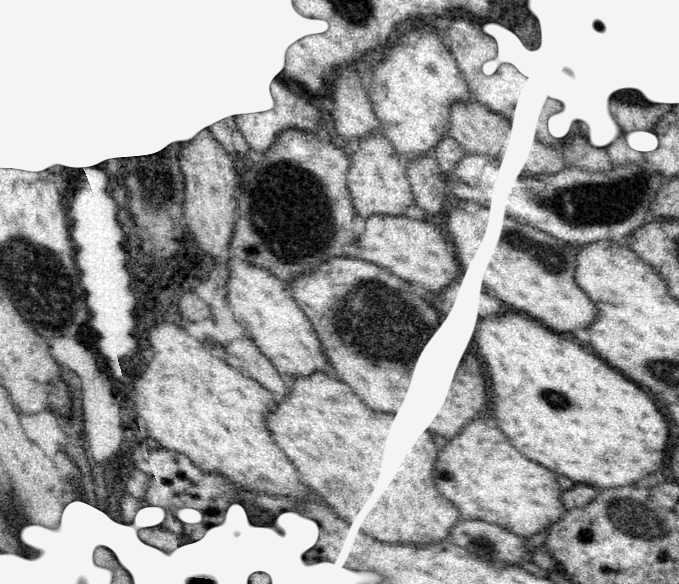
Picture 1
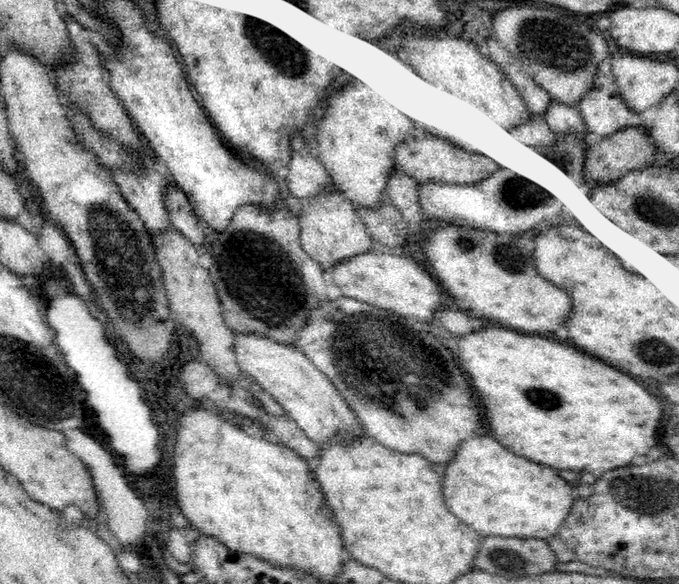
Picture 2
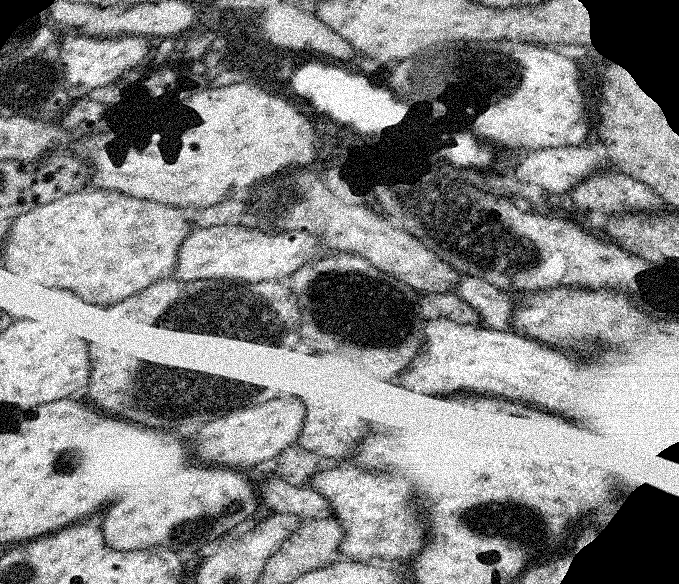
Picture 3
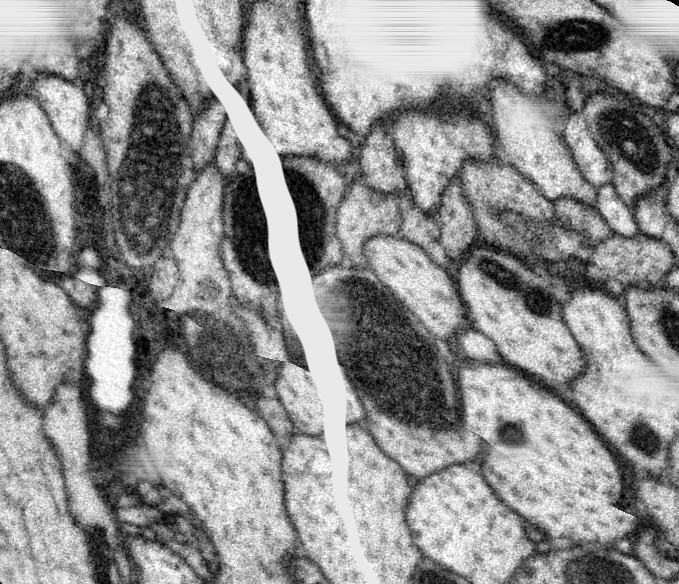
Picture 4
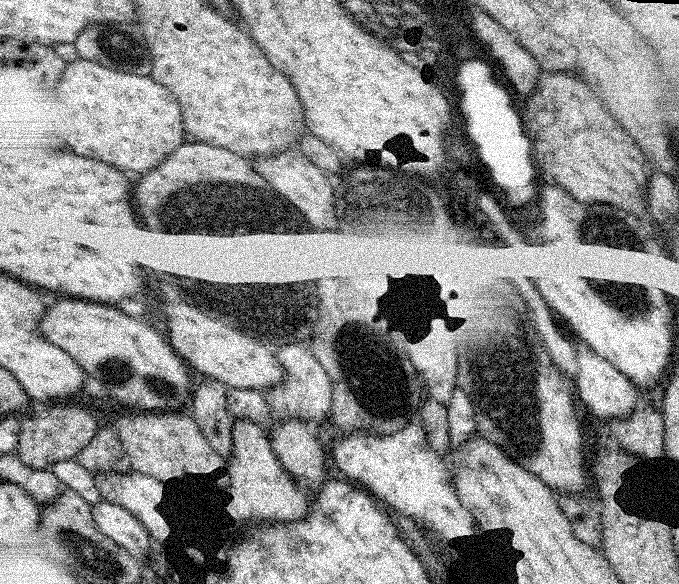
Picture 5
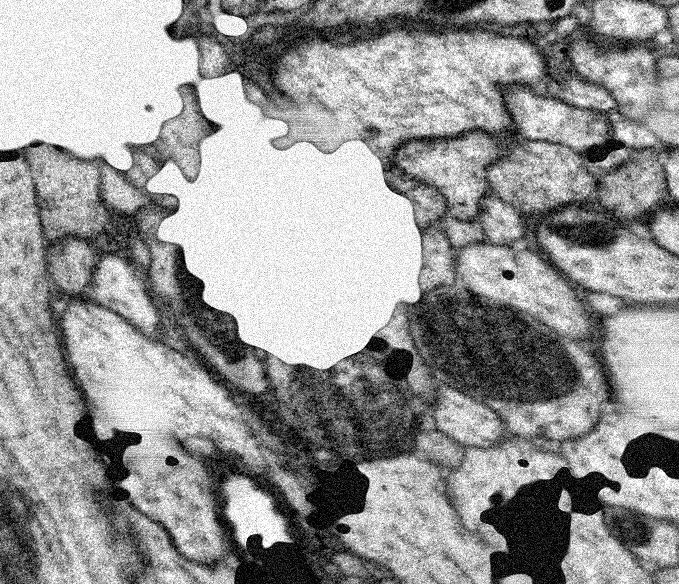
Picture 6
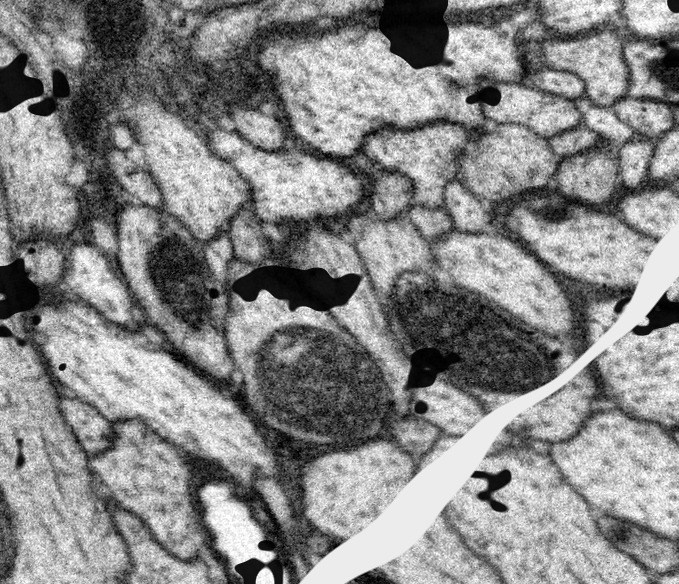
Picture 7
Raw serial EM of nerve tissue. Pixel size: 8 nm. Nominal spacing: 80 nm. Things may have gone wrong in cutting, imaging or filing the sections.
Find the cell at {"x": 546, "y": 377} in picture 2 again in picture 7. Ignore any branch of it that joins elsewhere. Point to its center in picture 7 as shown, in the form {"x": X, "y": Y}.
{"x": 677, "y": 365}

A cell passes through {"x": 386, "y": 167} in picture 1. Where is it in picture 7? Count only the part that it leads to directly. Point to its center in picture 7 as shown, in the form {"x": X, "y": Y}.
{"x": 386, "y": 247}

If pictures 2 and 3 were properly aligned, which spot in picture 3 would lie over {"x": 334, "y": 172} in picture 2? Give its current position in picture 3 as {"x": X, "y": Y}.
{"x": 383, "y": 473}

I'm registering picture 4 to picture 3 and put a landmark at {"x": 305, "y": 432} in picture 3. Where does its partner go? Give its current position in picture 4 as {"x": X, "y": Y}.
{"x": 383, "y": 224}

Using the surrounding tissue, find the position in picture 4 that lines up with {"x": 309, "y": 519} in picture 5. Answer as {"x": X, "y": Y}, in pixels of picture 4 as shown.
{"x": 400, "y": 119}

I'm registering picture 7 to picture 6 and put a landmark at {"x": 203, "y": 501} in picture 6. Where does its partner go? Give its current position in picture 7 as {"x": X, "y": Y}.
{"x": 168, "y": 486}

